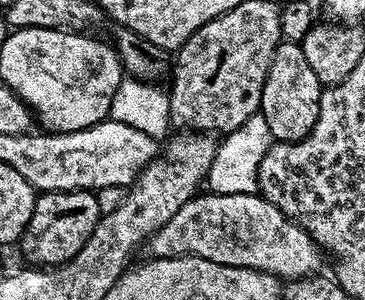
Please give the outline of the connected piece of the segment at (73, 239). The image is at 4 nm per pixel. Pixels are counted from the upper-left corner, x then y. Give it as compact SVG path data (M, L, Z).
M95 191L90 192L46 192L36 197L34 214L26 226L24 235L18 241L18 248L24 251L24 256L29 265L32 266L59 266L65 264L67 260L72 260L82 246L90 238L90 234L95 230L96 223L101 217L98 210Z

